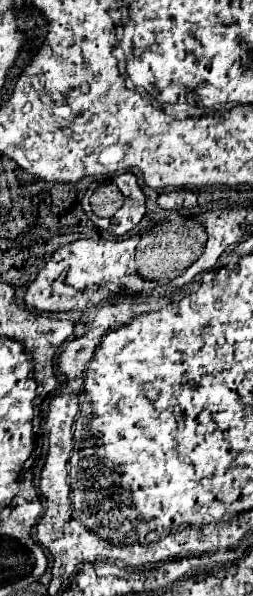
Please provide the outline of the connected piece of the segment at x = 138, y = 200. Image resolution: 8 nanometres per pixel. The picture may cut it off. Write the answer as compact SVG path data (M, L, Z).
M133 174L115 176L115 186L123 190L123 206L119 206L115 214L107 214L107 218L91 218L91 220L103 230L123 236L133 226L137 226L145 216L145 196L137 186L137 180Z

